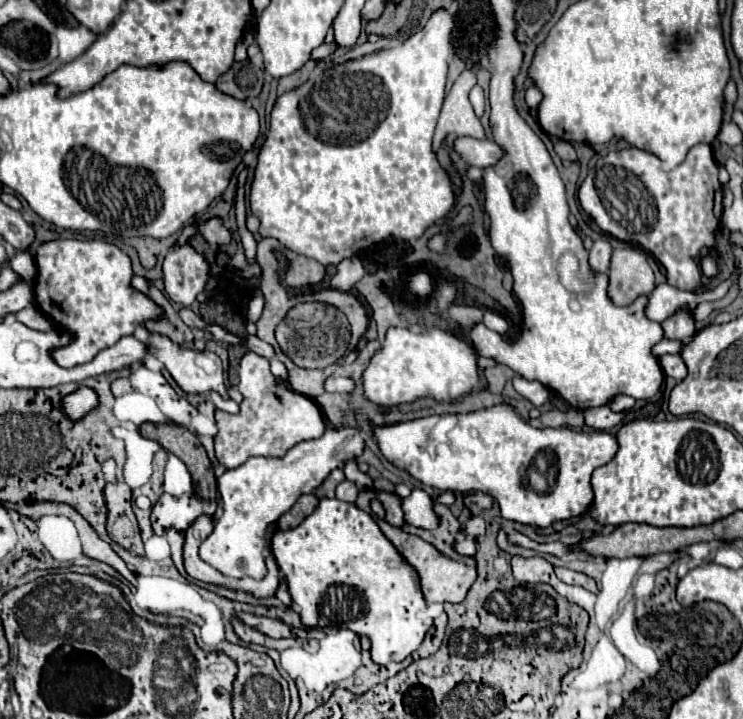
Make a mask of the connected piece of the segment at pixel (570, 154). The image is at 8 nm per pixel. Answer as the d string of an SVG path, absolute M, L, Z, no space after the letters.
M558 140L556 144L554 144L554 152L562 158L562 160L578 160L576 158L576 150L572 148L572 144L568 144L568 142L564 142L564 140Z

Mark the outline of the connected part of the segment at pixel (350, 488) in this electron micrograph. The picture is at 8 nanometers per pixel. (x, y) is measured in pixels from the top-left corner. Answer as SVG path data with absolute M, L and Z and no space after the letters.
M344 480L337 486L336 498L345 502L355 502L359 494L356 485L348 480Z

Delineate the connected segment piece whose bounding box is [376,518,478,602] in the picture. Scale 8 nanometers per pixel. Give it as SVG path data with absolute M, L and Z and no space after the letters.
M376 518L376 522L378 522L380 530L386 534L386 538L398 548L398 552L418 570L426 602L462 602L462 598L466 598L470 586L474 584L474 578L478 576L476 566L468 566L464 562L456 562L452 558L446 558L432 544L428 544L426 540L404 532L404 530L388 524L386 520Z

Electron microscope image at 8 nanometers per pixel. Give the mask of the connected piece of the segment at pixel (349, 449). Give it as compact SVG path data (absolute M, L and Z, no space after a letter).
M340 426L328 428L320 438L300 442L288 450L282 458L248 458L242 466L226 470L218 480L222 510L218 514L214 532L202 542L200 558L220 570L226 576L242 578L252 576L256 580L266 576L264 562L264 532L268 524L288 512L302 494L310 494L320 482L334 470L342 468L348 460L356 460L364 452L364 438L358 428Z

